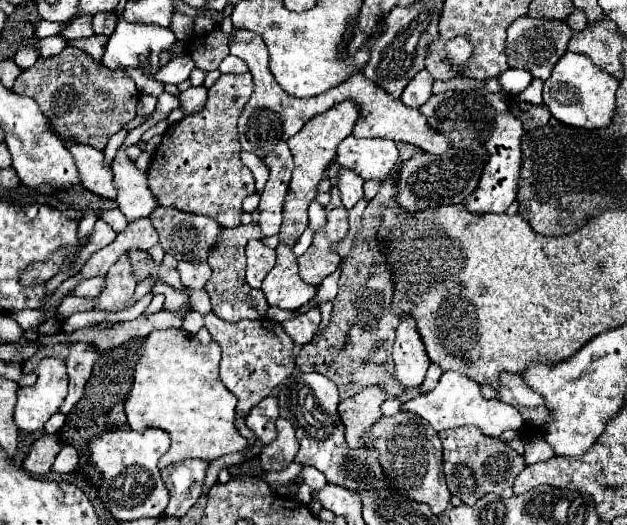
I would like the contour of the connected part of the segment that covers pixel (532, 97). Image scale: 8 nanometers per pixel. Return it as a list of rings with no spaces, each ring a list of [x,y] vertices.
[[[532,78],[532,82],[526,86],[526,90],[520,92],[520,98],[524,98],[526,102],[532,102],[532,104],[542,104],[542,86],[544,86],[542,80]]]

